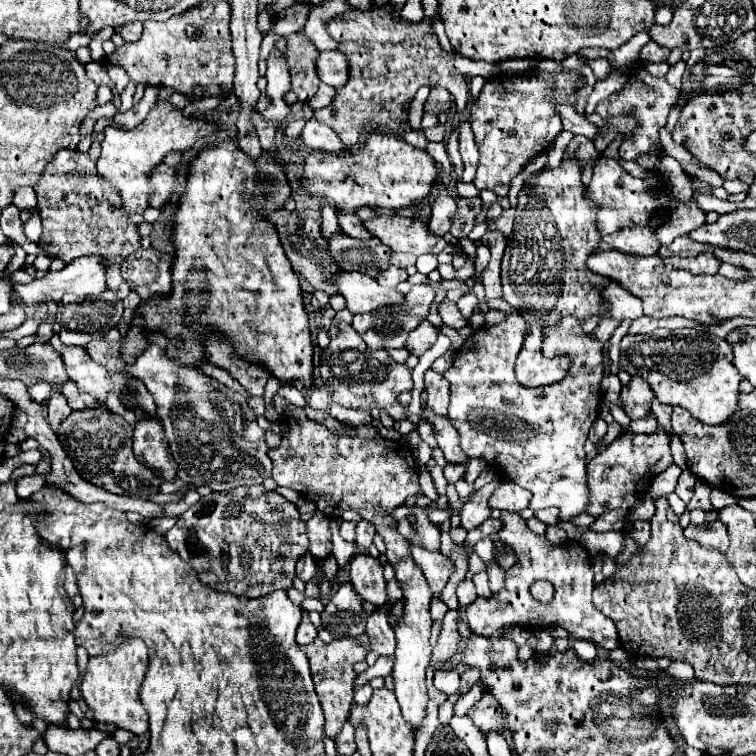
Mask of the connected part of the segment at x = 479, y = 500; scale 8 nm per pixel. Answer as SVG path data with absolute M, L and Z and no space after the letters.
M501 480L493 481L493 483L489 483L489 485L481 487L481 489L473 495L473 499L471 499L469 503L465 503L465 507L461 509L461 527L463 527L465 531L471 531L471 529L479 527L485 519L491 517L491 507L487 505L487 499L491 497L491 493L499 487L501 482Z

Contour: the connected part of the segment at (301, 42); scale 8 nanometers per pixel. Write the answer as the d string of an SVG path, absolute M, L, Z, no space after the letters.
M303 33L287 37L287 63L291 71L291 89L303 103L309 101L319 87L319 77L315 69L317 55L319 51Z

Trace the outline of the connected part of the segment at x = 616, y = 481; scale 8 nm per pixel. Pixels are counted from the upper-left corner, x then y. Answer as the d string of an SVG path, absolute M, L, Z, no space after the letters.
M659 427L657 433L651 435L623 433L603 453L595 455L595 459L587 463L589 491L591 491L591 505L587 507L587 513L599 517L617 507L631 509L639 499L641 491L647 489L649 481L673 463L669 441L671 435L663 427Z

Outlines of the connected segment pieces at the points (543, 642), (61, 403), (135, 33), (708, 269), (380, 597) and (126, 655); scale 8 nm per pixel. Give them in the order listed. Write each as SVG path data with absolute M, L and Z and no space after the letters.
M537 629L537 639L539 639L539 643L535 647L535 653L547 653L553 645L553 637L551 637L549 629Z
M55 391L55 393L51 395L49 403L47 403L47 421L49 421L51 429L57 431L59 425L69 417L69 413L71 413L71 407L67 405L65 397L63 397L59 391Z
M139 21L127 23L127 25L119 27L117 33L119 33L125 41L137 41L137 39L141 37L141 33L143 33L143 23L139 23Z
M703 253L703 255L697 255L697 257L679 259L677 269L685 269L689 273L717 273L719 271L719 261L711 253Z
M355 555L349 563L349 581L355 593L373 605L387 603L387 583L383 579L383 565L371 555Z
M127 639L115 651L89 657L83 681L79 685L81 699L93 711L99 723L113 723L119 729L143 735L147 731L147 713L139 699L139 689L147 673L147 647L141 639Z

